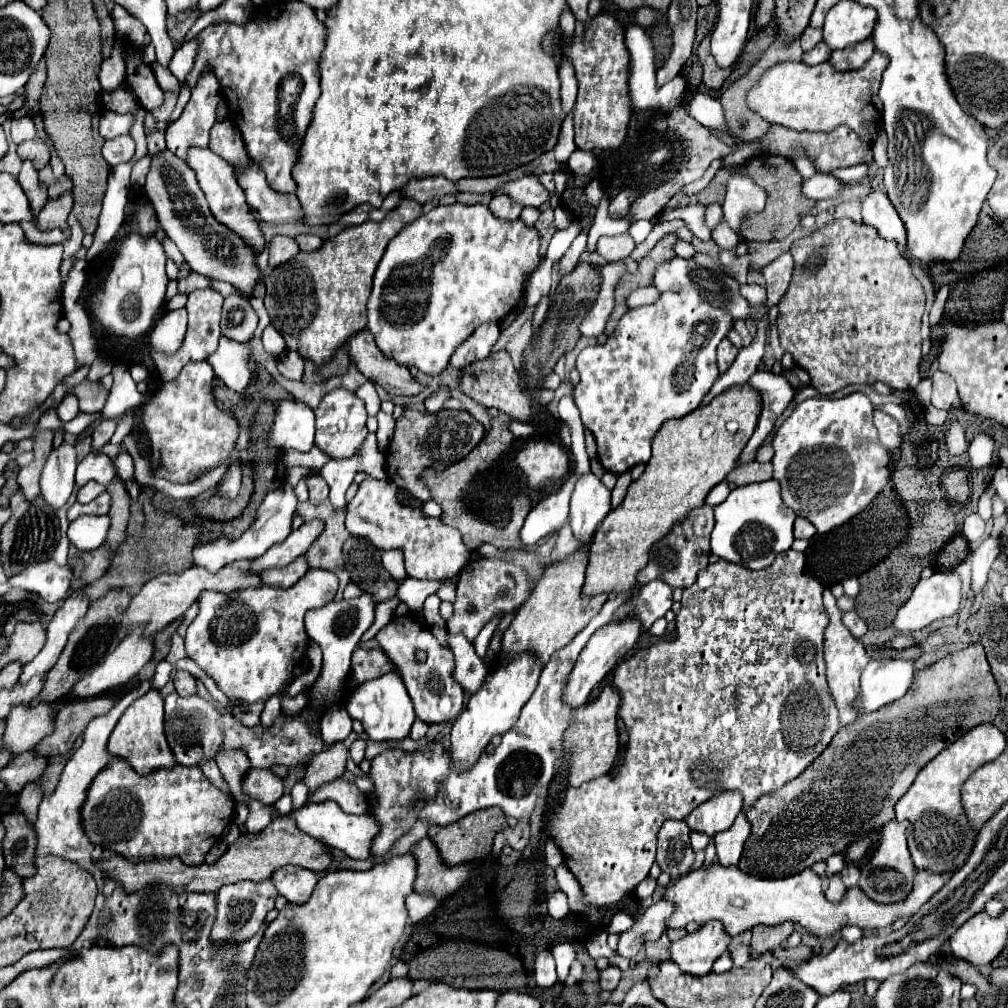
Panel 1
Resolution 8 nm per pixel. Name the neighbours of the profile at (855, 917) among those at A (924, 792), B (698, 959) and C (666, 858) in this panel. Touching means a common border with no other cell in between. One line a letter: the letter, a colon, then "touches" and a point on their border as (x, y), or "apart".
A: touches (935, 871)
B: touches (720, 922)
C: touches (682, 875)

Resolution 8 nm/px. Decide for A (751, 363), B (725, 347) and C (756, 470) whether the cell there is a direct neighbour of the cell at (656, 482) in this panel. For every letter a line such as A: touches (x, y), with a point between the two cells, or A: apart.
A: touches (723, 392)
B: apart
C: touches (731, 470)

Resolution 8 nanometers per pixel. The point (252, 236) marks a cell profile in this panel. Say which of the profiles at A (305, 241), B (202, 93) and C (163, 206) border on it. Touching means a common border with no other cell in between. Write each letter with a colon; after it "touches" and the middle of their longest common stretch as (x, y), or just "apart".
A: apart
B: touches (193, 148)
C: touches (212, 213)

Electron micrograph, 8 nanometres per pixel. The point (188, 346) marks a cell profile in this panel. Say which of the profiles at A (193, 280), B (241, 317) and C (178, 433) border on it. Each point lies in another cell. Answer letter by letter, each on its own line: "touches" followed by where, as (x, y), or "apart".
A: touches (199, 288)
B: touches (220, 317)
C: touches (182, 369)

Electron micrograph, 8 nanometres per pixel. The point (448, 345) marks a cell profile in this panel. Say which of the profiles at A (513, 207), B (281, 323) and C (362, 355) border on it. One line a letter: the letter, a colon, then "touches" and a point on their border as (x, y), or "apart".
A: touches (500, 217)
B: touches (378, 265)
C: touches (381, 352)

